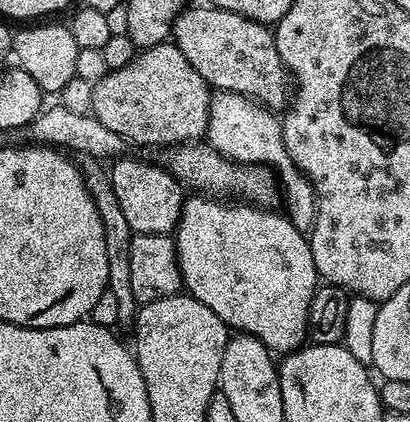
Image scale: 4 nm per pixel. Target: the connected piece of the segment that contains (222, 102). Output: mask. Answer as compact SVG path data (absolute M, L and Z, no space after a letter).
M218 91L209 102L209 130L207 133L207 143L226 159L238 164L263 164L266 168L273 169L279 177L280 187L283 189L283 204L287 209L287 215L291 223L296 228L309 230L313 227L313 216L317 213L317 199L313 193L313 187L309 185L309 178L301 173L293 165L293 159L287 154L287 146L283 146L283 136L281 134L280 119L270 109L262 108L260 104L248 100L245 96L240 96L234 92Z

